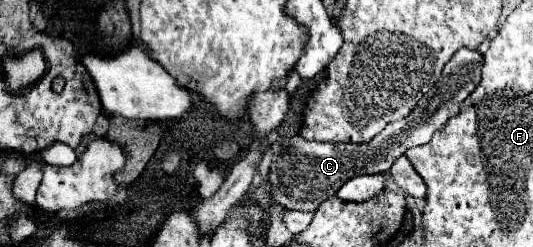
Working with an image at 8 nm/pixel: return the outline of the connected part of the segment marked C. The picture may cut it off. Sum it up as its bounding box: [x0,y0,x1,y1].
[272,48,484,212]

